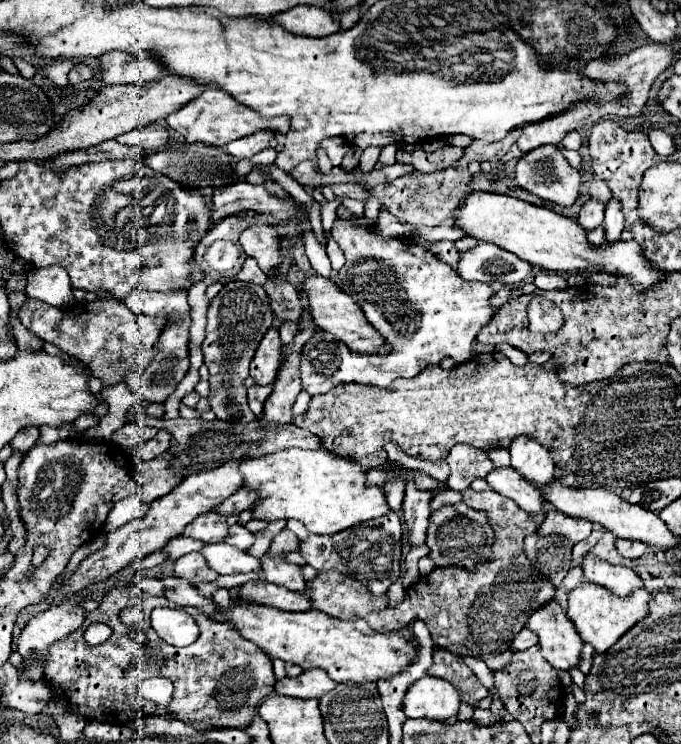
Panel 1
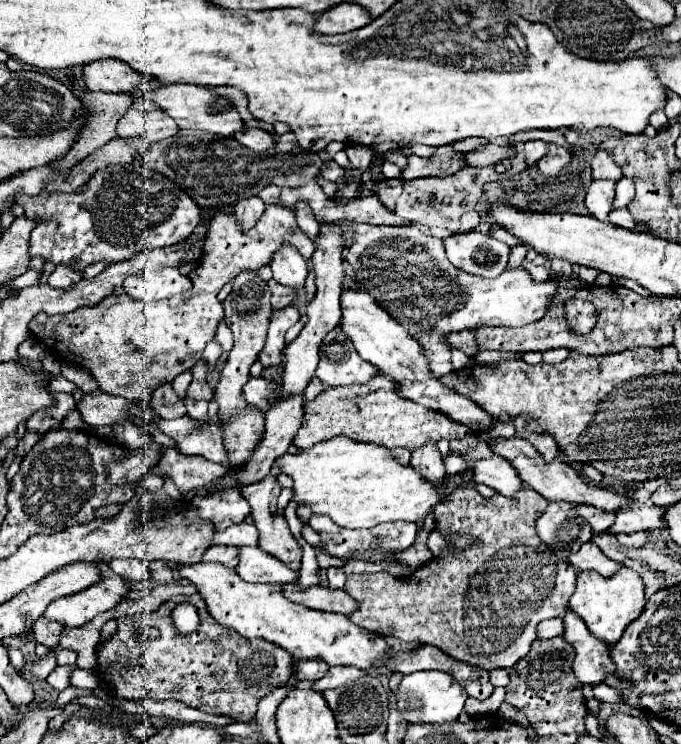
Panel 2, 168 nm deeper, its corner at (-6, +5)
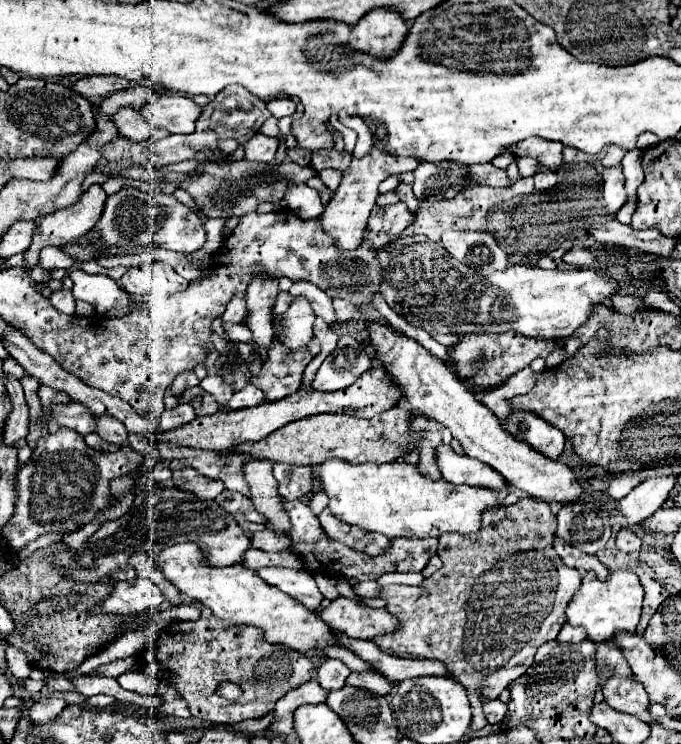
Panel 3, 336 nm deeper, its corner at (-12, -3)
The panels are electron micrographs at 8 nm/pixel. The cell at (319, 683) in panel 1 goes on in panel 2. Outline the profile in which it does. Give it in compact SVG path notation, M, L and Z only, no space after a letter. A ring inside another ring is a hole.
M332 666L332 668L326 672L326 676L322 676L320 680L314 680L314 682L312 682L312 688L314 688L314 692L316 692L316 690L318 690L318 692L324 692L324 690L328 690L328 688L338 688L338 686L342 686L342 684L346 684L346 682L352 682L352 680L360 678L362 674L366 674L366 672L362 672L362 670L358 670L358 668Z

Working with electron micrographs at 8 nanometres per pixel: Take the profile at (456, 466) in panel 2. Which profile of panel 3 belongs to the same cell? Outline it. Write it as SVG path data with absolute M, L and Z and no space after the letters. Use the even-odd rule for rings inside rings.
M440 444L440 448L436 448L436 464L444 480L452 484L482 486L482 488L492 488L496 492L510 490L506 480L502 480L502 476L496 474L496 470L482 464L480 460L458 456L448 444Z

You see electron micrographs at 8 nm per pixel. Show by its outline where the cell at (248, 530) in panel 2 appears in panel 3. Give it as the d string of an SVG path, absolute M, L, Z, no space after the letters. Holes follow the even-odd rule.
M264 528L262 532L252 534L252 546L266 550L266 552L280 552L288 548L288 538L282 538L280 534L272 532L270 528Z

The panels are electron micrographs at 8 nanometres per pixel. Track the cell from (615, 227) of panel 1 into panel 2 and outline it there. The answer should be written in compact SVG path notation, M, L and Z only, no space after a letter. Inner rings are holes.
M620 178L616 182L616 198L614 198L614 208L622 210L622 208L628 208L628 204L632 202L634 198L634 184L630 178Z

